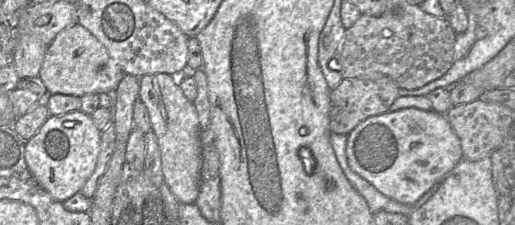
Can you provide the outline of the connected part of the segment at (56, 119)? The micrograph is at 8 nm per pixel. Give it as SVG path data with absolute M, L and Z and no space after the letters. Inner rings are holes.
M82 107L51 111L38 132L26 142L25 160L38 183L64 202L81 191L93 174L101 147L101 133L92 112Z

